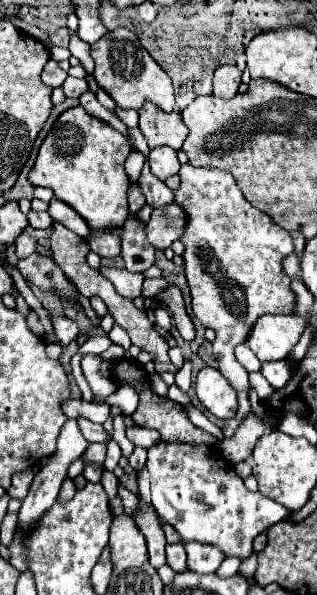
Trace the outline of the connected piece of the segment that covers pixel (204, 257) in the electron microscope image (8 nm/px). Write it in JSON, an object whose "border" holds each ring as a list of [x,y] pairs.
{"border":[[[187,163],[187,165],[181,165],[179,177],[181,177],[181,185],[175,191],[175,199],[185,209],[187,217],[189,217],[187,231],[181,237],[181,243],[185,245],[183,259],[185,259],[185,275],[187,275],[187,281],[191,287],[191,297],[193,297],[193,301],[191,301],[193,313],[205,327],[209,327],[217,333],[217,337],[213,341],[213,355],[217,357],[217,363],[219,363],[217,369],[229,381],[229,385],[237,391],[237,399],[239,399],[237,417],[225,421],[225,427],[223,427],[225,437],[231,439],[235,429],[239,427],[239,423],[251,413],[249,373],[235,359],[235,347],[245,343],[245,339],[249,337],[249,331],[253,329],[253,323],[261,315],[291,315],[291,313],[295,313],[295,295],[291,291],[291,279],[285,275],[285,271],[281,267],[283,257],[293,253],[293,241],[285,229],[281,229],[279,225],[275,225],[271,221],[269,215],[265,215],[263,211],[257,211],[253,205],[247,203],[247,199],[243,197],[243,193],[235,185],[233,175],[229,175],[227,171],[193,167]]]}

